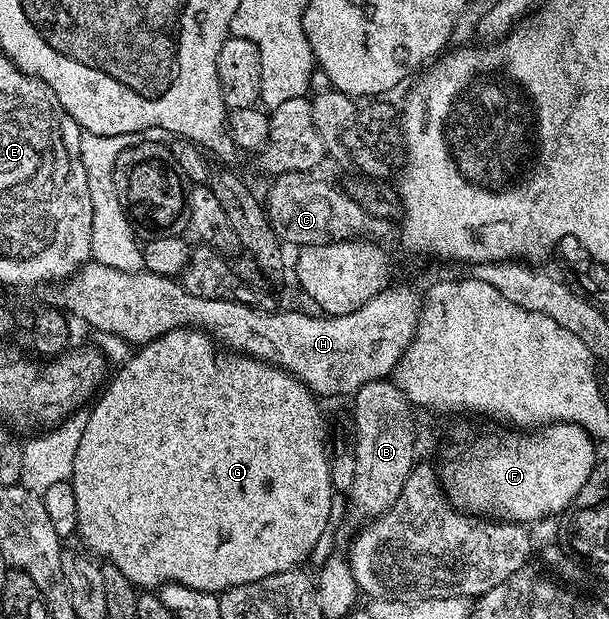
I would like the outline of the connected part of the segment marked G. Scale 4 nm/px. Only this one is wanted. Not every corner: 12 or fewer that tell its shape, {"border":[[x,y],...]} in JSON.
{"border":[[192,327],[88,410],[76,536],[141,591],[288,569],[322,402]]}

